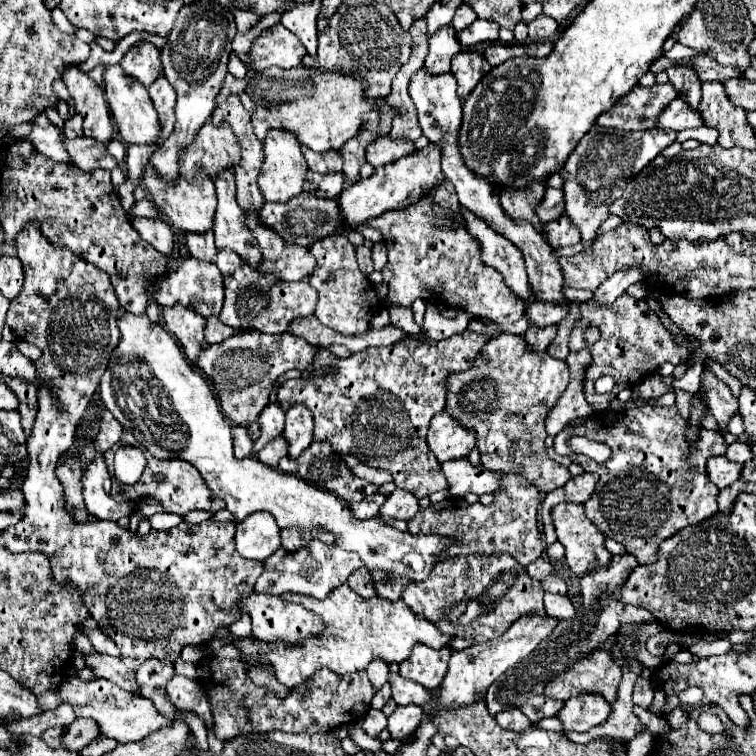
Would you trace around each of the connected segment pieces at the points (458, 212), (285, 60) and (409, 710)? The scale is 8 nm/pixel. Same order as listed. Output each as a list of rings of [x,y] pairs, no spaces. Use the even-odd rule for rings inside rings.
[[[440,182],[438,186],[434,186],[434,194],[424,194],[418,204],[384,212],[382,216],[370,220],[370,224],[382,232],[384,244],[388,248],[388,264],[382,270],[386,292],[378,292],[384,306],[390,306],[392,302],[410,306],[416,298],[422,298],[426,304],[432,304],[436,308],[464,310],[474,316],[490,318],[498,324],[518,322],[522,318],[524,302],[504,284],[502,276],[496,270],[482,262],[482,250],[478,250],[478,240],[470,238],[466,222],[462,222],[462,204],[458,202],[458,196],[450,182]]]
[[[282,24],[262,30],[250,46],[250,70],[266,70],[268,66],[292,68],[300,66],[306,56],[302,42]]]
[[[416,704],[396,706],[396,710],[388,718],[388,730],[390,730],[392,740],[404,740],[406,736],[410,736],[420,724],[422,714],[424,714],[422,708]]]

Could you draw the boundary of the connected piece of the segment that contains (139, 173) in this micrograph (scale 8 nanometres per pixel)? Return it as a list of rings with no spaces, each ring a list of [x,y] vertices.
[[[130,146],[128,156],[126,156],[126,168],[128,168],[128,178],[130,180],[140,180],[144,176],[148,156],[152,154],[156,146]]]

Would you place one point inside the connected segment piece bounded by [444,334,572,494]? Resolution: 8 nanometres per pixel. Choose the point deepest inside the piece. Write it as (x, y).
(504, 398)

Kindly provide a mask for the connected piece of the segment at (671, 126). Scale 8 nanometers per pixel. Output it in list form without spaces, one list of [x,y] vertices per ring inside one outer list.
[[[676,98],[662,110],[658,116],[658,126],[660,130],[684,130],[684,128],[698,128],[702,126],[702,116],[700,112],[694,112],[686,102]]]

